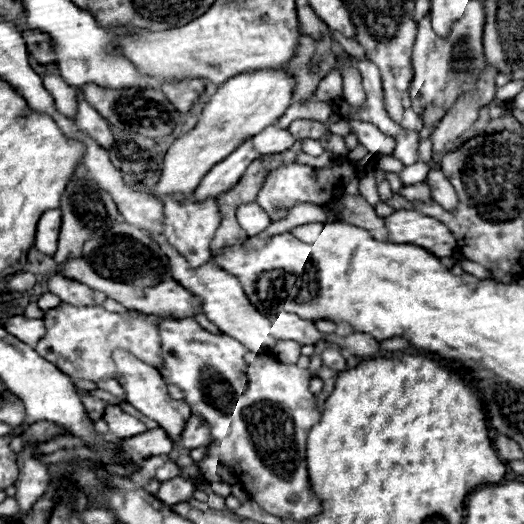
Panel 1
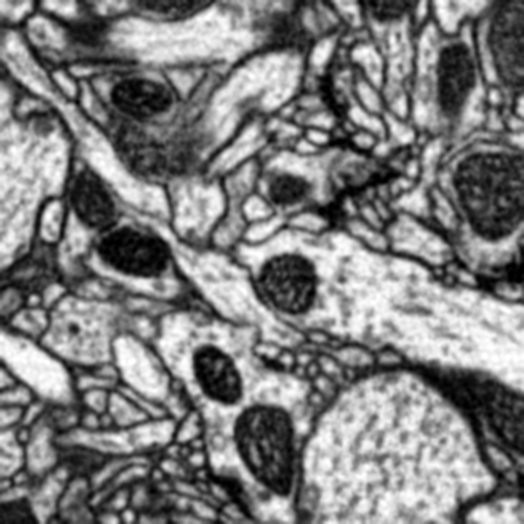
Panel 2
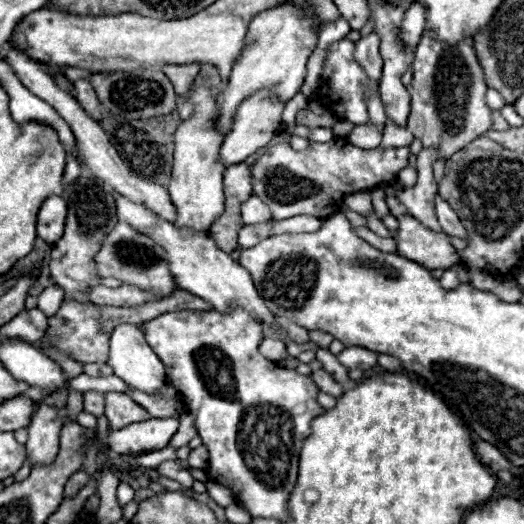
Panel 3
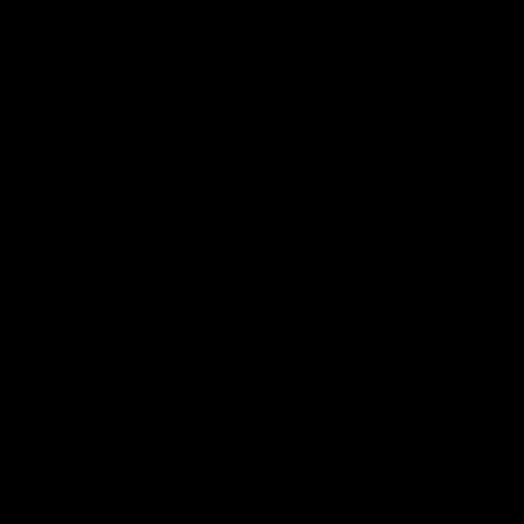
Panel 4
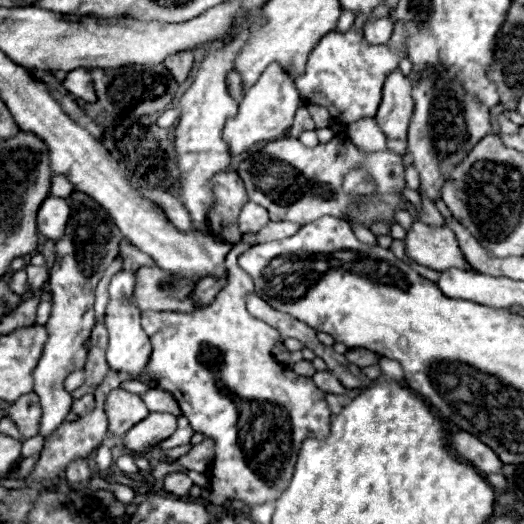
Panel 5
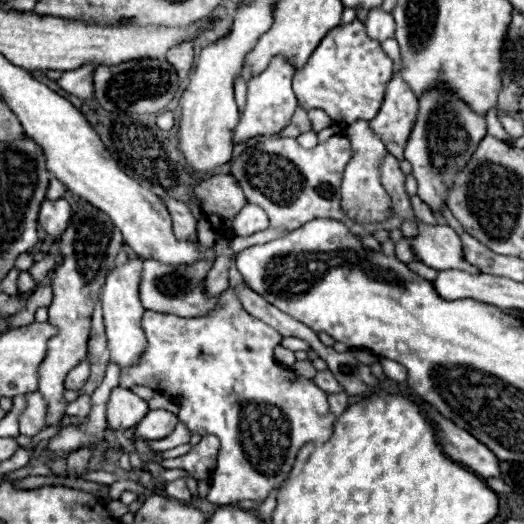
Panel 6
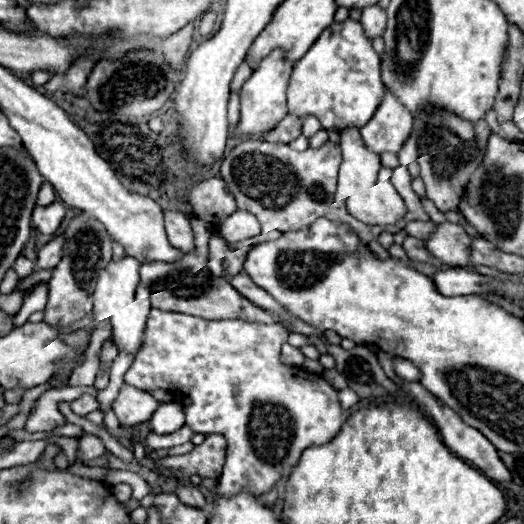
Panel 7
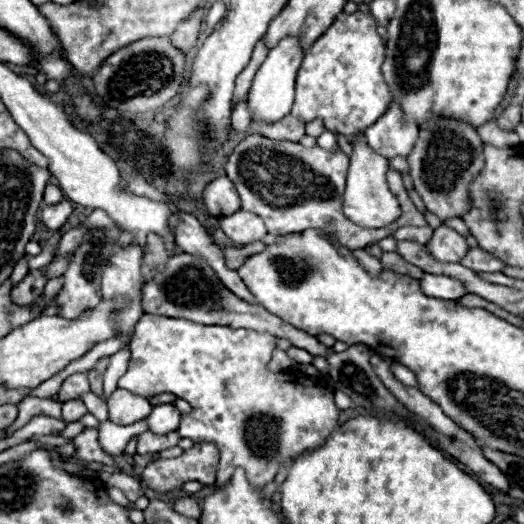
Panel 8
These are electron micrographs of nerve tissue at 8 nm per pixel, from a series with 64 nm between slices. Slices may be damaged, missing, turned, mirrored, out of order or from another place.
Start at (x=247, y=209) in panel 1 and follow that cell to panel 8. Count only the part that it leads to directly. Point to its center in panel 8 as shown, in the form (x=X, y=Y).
(x=244, y=228)

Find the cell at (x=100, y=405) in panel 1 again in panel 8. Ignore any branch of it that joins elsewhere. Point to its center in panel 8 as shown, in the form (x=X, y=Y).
(x=73, y=411)

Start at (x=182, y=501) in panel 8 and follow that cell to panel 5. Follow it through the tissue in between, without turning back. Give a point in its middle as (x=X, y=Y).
(x=176, y=484)

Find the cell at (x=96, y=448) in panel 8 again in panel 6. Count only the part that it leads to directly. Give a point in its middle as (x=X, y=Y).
(x=78, y=462)

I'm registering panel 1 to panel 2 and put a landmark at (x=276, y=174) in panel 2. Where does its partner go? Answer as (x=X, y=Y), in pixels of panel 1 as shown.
(x=271, y=184)

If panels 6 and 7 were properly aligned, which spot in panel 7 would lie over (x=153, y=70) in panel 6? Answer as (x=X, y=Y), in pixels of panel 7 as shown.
(x=146, y=73)

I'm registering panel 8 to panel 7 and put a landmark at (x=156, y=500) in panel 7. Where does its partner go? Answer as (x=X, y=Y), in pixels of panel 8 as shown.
(x=149, y=503)

